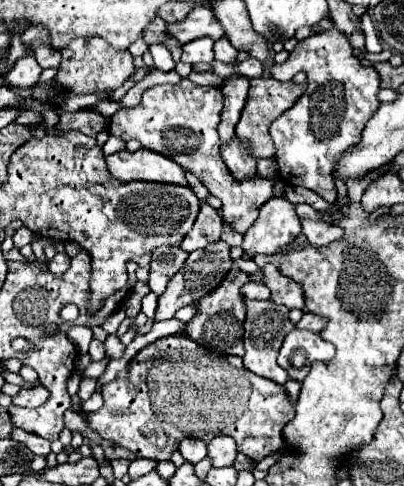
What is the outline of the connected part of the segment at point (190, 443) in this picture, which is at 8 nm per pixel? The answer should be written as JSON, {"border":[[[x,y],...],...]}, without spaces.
{"border":[[[186,437],[186,439],[180,443],[178,451],[180,451],[182,457],[184,457],[186,461],[190,461],[190,463],[198,463],[198,461],[202,461],[202,459],[208,455],[206,441],[194,439],[194,437]]]}

